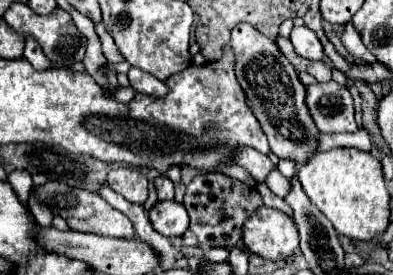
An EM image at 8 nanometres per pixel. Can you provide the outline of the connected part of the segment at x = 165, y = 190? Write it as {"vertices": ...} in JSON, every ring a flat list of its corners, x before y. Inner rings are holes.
{"vertices":[[158,176,154,180,156,192,158,192,158,200,172,200,174,198,174,184,168,176]]}

